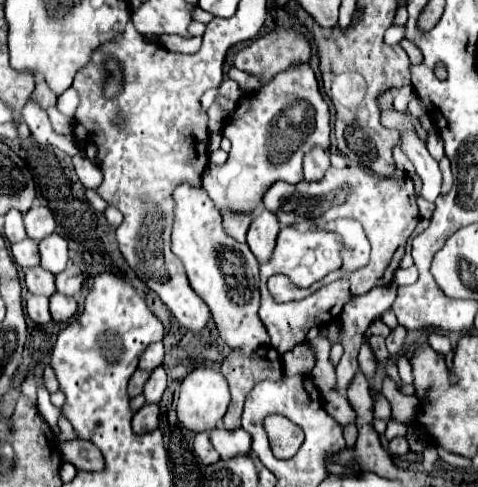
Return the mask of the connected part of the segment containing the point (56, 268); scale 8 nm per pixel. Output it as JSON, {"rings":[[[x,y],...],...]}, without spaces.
{"rings":[[[52,233],[50,237],[40,241],[40,255],[42,255],[42,267],[54,275],[62,273],[68,267],[68,241]]]}

